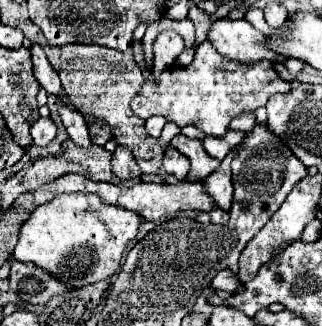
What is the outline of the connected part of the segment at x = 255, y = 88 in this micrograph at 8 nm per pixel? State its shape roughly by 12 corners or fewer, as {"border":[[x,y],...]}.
{"border":[[205,40],[191,66],[145,78],[143,120],[225,136],[233,116],[289,92],[269,60],[241,64]]}

